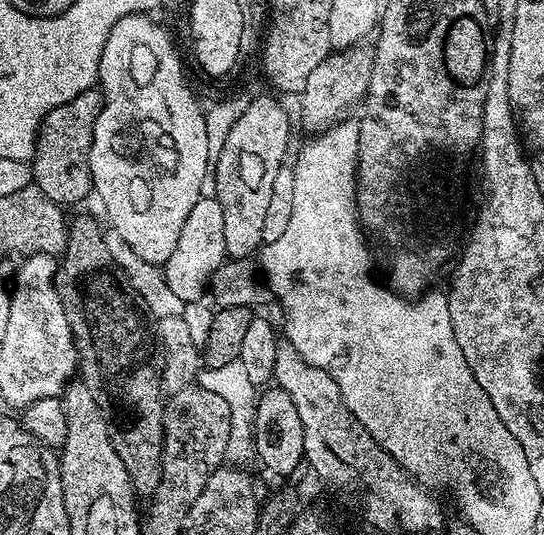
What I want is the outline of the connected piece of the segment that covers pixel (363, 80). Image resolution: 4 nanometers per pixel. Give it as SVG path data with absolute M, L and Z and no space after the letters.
M355 45L335 50L316 65L316 70L308 77L308 85L304 85L300 92L302 123L308 130L314 131L310 133L322 133L333 128L339 121L345 120L342 118L349 113L353 103L361 104L365 100L373 64L373 50L366 45Z

